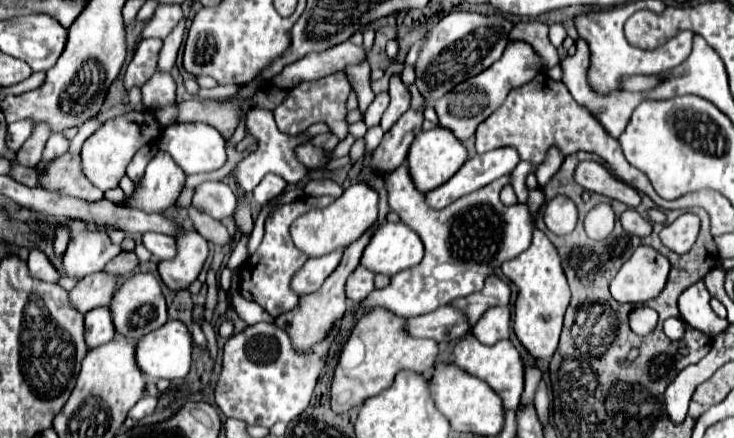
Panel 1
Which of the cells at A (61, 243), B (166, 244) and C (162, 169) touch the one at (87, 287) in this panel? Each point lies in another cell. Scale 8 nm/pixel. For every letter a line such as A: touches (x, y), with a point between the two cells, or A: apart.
A: apart
B: apart
C: apart

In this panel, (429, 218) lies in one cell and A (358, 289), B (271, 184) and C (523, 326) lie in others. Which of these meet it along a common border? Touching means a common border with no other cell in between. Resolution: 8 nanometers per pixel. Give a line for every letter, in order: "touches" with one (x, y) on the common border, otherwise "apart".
A: touches (367, 295)
B: apart
C: touches (518, 254)

